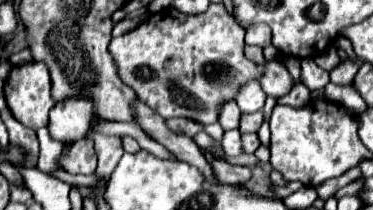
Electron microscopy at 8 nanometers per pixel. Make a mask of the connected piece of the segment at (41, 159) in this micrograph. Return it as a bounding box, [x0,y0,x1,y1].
[36,126,64,174]

